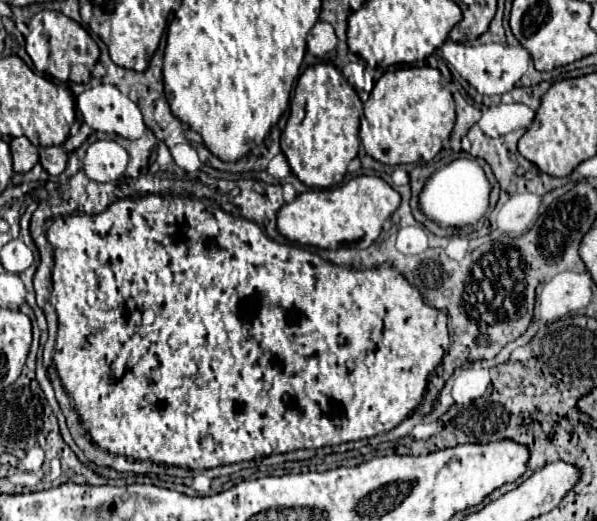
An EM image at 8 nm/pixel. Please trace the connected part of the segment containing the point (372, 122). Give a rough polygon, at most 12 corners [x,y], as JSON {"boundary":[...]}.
{"boundary":[[437,68],[385,72],[359,137],[381,164],[433,160],[456,121]]}

